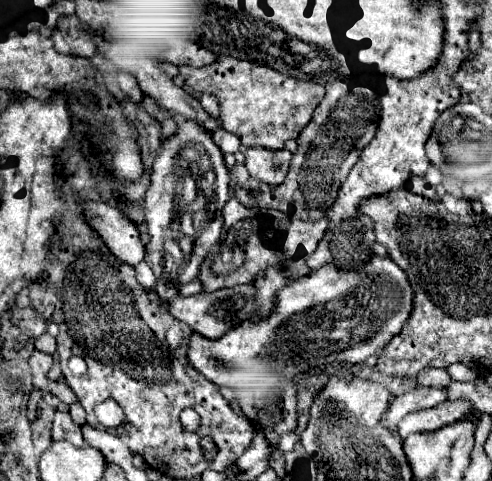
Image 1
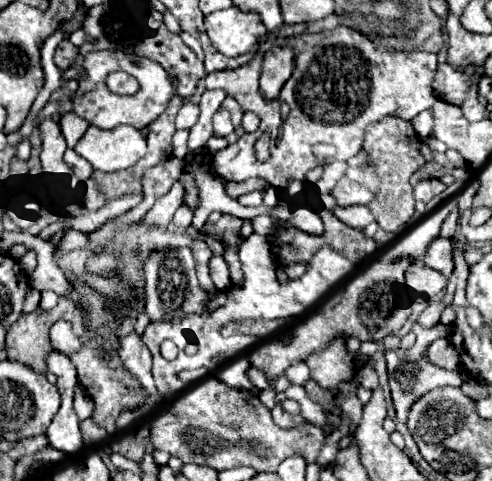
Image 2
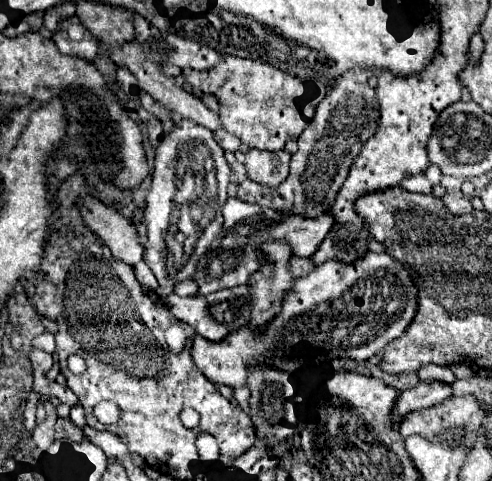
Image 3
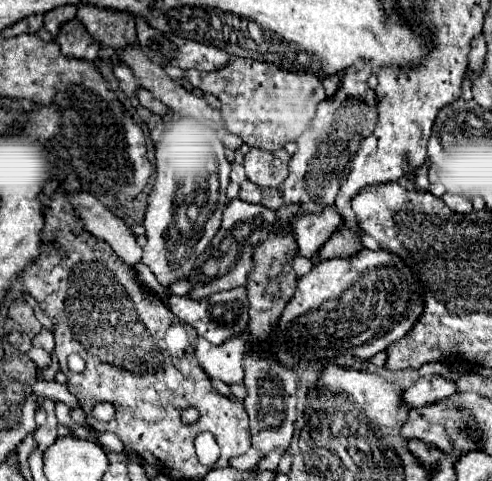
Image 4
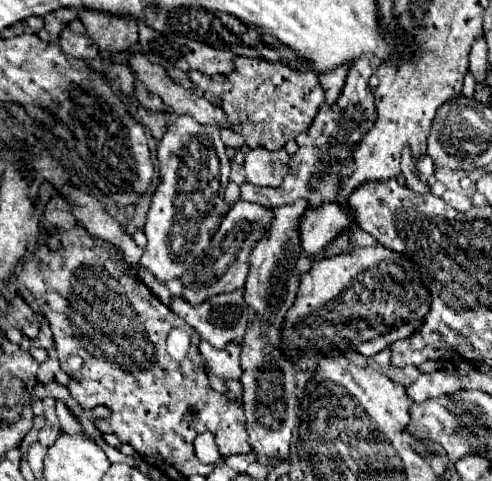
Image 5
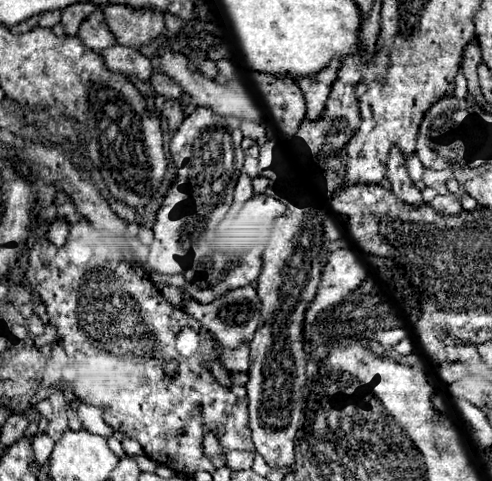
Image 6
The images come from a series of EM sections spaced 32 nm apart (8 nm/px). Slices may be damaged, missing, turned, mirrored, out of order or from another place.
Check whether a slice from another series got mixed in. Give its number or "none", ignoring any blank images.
2

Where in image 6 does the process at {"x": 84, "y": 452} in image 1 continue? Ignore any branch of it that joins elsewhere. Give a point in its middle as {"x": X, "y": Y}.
{"x": 79, "y": 459}

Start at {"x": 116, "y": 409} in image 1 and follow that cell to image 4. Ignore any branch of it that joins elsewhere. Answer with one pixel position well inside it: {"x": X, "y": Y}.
{"x": 105, "y": 412}

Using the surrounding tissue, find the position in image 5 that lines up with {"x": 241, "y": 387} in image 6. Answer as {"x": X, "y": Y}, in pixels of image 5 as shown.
{"x": 233, "y": 391}

